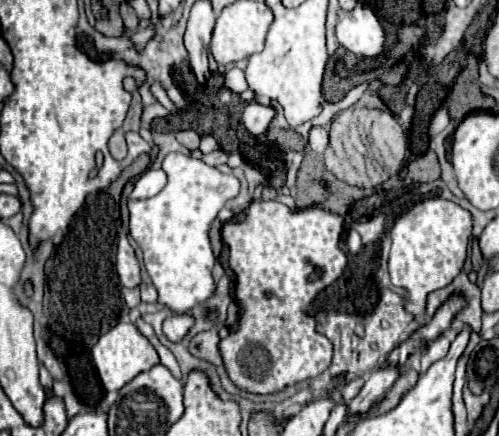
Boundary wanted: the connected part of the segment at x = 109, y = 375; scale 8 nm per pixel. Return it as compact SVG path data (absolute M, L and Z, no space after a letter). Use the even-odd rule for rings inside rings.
M127 322L127 324L117 324L115 328L111 328L107 334L103 334L97 344L91 350L93 354L93 362L97 368L97 374L101 378L101 384L107 392L113 390L121 390L129 380L133 380L139 372L153 368L155 364L159 364L159 356L155 352L155 348L151 346L151 342L137 330L135 324Z

